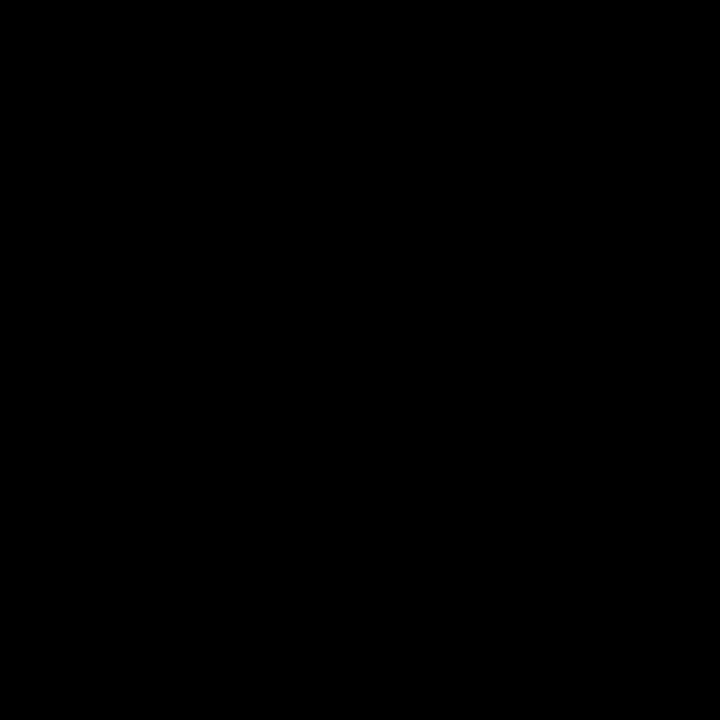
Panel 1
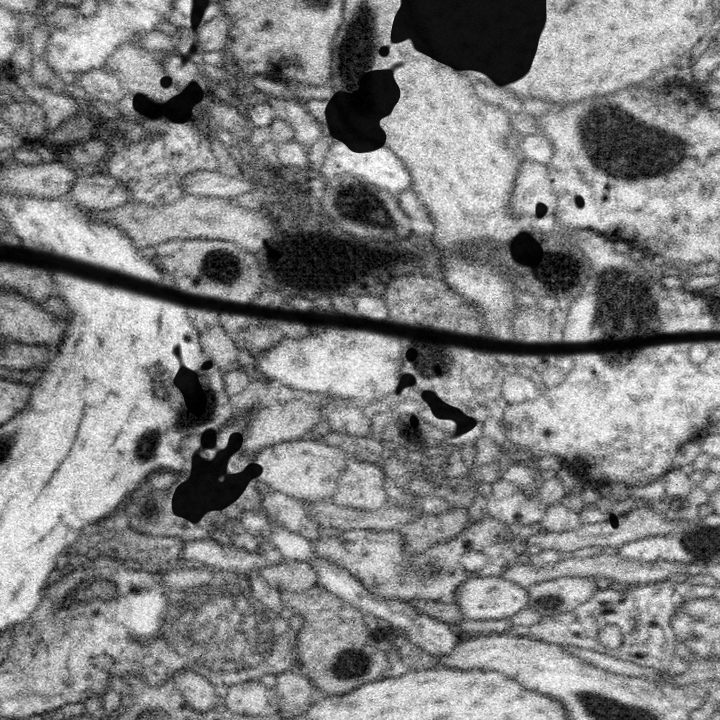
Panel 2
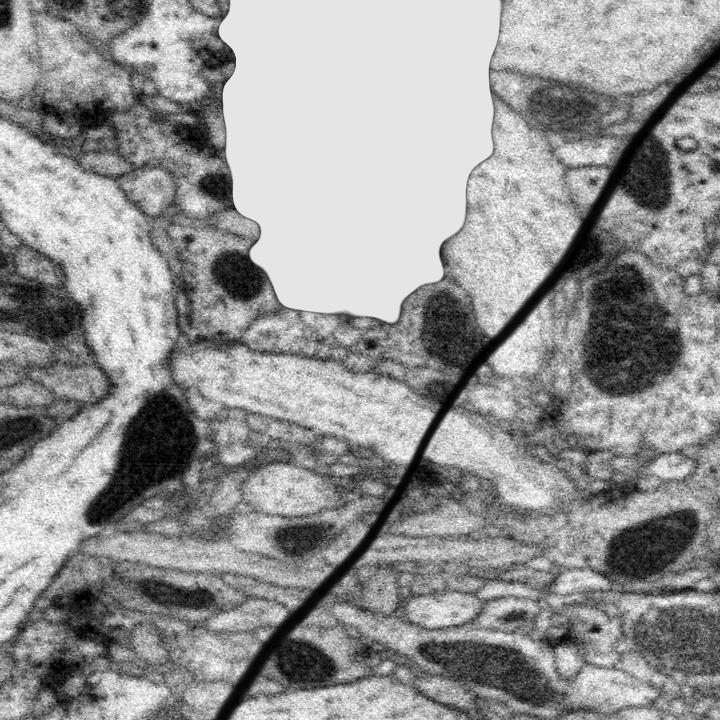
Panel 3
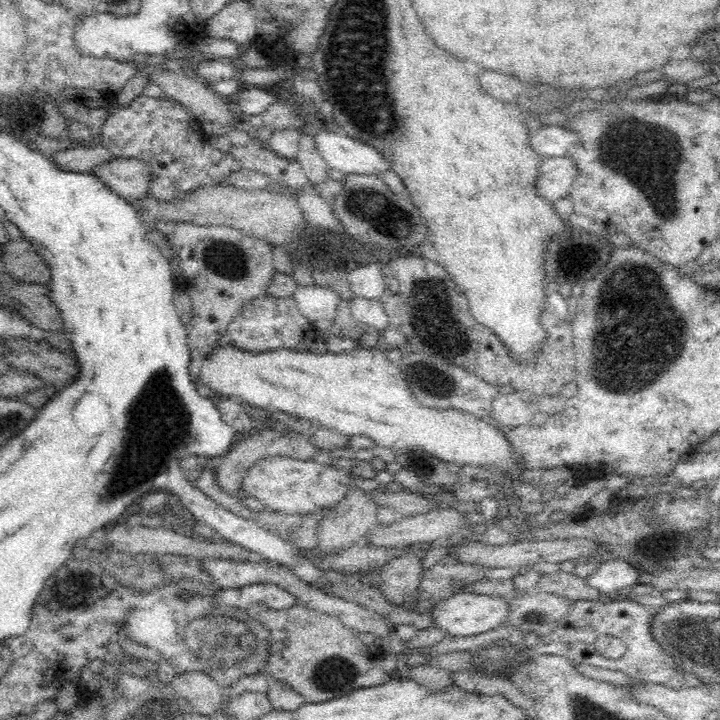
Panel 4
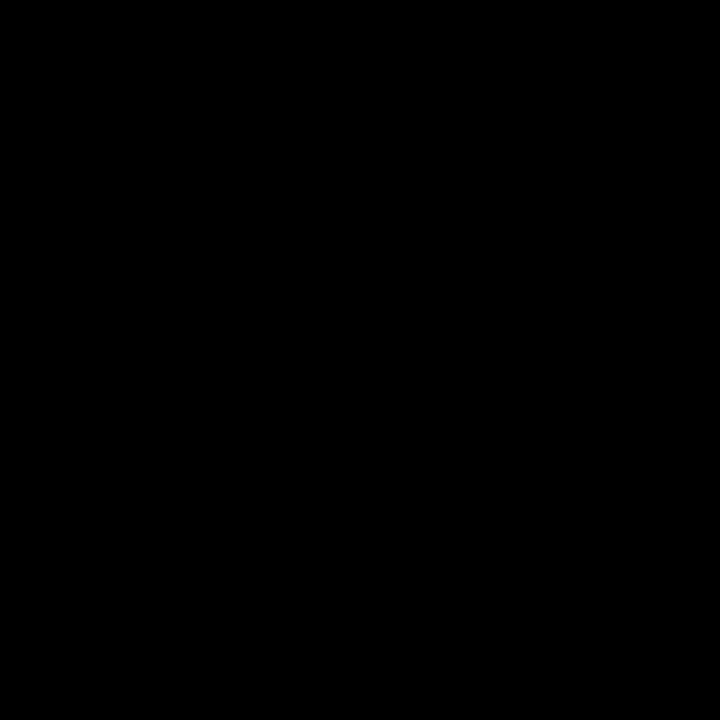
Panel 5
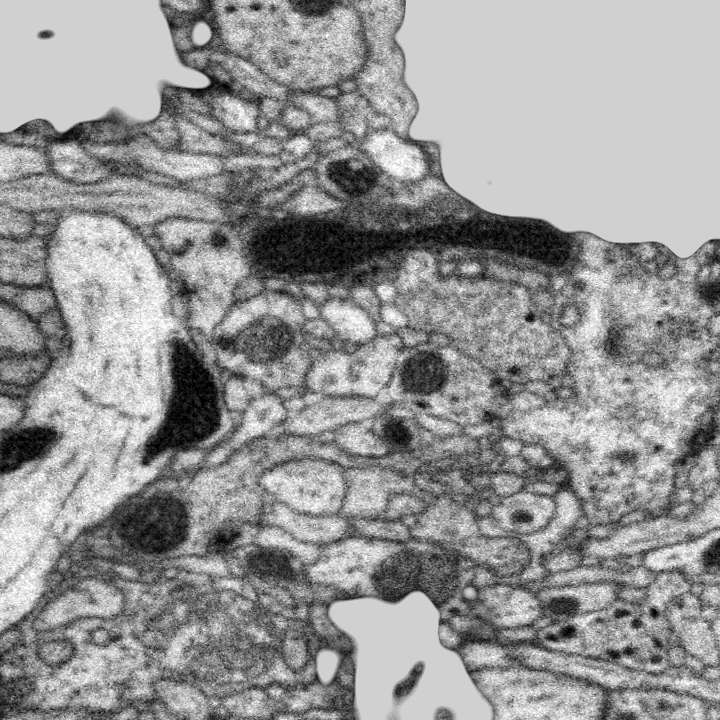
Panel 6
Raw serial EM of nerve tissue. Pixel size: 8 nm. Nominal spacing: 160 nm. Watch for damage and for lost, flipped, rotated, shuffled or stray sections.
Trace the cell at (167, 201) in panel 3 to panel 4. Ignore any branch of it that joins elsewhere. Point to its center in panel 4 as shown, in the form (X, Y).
(130, 178)

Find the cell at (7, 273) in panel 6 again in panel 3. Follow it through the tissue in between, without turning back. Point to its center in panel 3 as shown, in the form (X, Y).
(30, 264)

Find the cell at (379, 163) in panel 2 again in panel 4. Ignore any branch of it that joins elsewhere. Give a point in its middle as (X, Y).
(342, 154)

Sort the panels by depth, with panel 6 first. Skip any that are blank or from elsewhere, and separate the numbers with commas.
6, 2, 4, 3

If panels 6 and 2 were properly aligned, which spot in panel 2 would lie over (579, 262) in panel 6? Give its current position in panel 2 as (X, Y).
(577, 278)

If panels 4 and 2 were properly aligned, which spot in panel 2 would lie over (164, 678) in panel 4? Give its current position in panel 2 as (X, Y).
(165, 669)

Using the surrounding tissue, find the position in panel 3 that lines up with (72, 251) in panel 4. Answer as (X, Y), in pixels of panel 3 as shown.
(76, 254)

